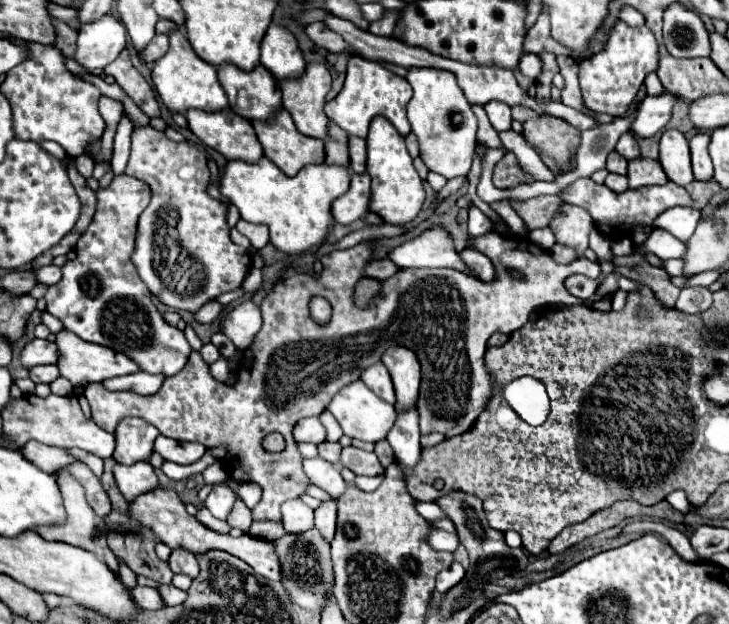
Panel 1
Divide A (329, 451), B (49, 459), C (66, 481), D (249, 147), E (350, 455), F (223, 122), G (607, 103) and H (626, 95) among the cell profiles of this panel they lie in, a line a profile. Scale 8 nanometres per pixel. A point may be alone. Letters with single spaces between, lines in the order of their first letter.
A
B
C
D F
E
G H

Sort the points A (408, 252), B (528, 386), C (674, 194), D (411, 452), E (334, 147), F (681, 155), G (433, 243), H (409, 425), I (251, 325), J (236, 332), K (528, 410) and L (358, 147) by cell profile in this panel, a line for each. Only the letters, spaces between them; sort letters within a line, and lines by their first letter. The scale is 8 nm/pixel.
A G
B K
C
D H
E
F
I J
L

